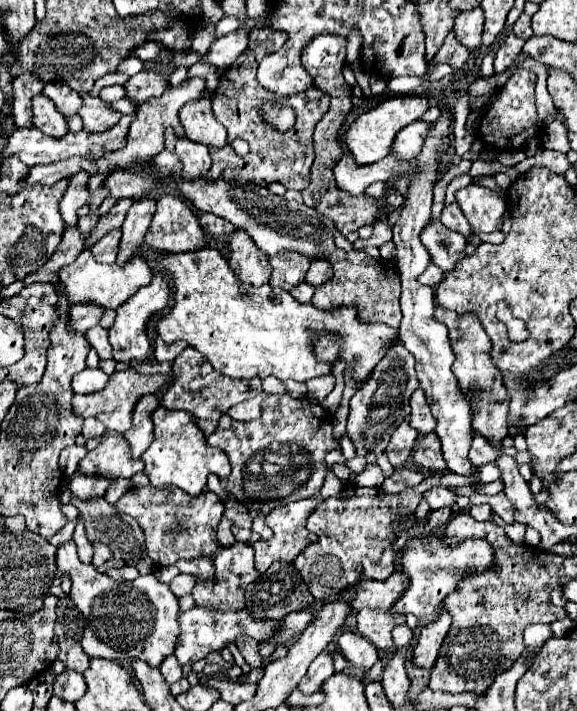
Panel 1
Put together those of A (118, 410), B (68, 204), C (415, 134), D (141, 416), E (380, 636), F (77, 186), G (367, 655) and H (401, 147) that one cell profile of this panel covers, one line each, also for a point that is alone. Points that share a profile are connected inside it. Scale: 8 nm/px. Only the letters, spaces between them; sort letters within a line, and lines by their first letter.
A
B F
C H
D
E
G

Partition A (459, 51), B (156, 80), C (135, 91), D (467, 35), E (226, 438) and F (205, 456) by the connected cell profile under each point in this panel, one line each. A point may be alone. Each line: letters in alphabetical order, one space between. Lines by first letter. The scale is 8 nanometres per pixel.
A
B C
D
E
F

